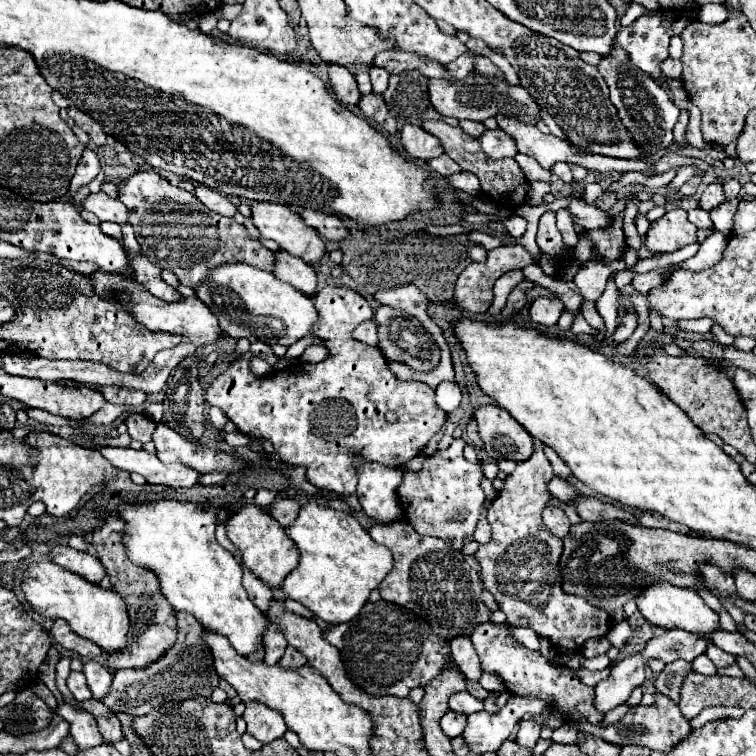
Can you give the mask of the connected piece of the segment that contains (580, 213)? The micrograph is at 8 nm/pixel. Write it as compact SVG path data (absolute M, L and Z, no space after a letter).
M572 196L570 204L566 210L572 214L574 224L578 224L584 230L596 230L596 228L606 228L612 220L606 218L606 212L598 210L594 204L586 204L582 198Z

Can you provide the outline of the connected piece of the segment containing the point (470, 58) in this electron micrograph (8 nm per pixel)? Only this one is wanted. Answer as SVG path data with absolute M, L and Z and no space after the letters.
M468 50L460 58L456 58L452 64L448 64L446 68L450 70L452 78L466 78L474 70L474 58L476 58L476 52Z

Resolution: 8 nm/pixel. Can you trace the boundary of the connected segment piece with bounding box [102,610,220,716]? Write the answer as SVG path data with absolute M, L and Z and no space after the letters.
M176 610L178 620L178 640L176 644L162 656L158 662L150 664L142 670L118 670L114 672L114 680L108 696L104 696L104 704L114 714L130 714L142 716L152 708L162 706L170 700L188 700L196 696L210 696L214 688L218 688L218 674L212 664L212 652L202 638L200 624L192 618L192 614Z

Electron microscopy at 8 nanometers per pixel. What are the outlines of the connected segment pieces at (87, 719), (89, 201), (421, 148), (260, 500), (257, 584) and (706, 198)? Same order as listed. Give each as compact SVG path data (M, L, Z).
M62 702L56 708L56 714L60 714L68 724L70 724L70 734L76 740L78 748L94 748L102 740L98 728L96 728L96 718L84 710L78 710L76 706Z
M104 192L90 194L82 202L82 208L92 212L92 214L96 214L100 220L110 220L110 222L118 222L118 224L124 224L126 218L128 218L126 206L120 200L106 196Z
M406 124L402 128L402 138L400 140L404 144L404 150L412 158L418 158L418 160L432 160L432 158L438 158L444 152L438 138L428 134L420 126Z
M260 489L254 496L255 504L261 507L270 506L273 503L276 495L277 493L275 491Z
M244 568L244 588L248 592L248 598L256 604L256 608L260 608L260 612L264 612L264 616L268 616L268 608L274 598L272 588L268 588L264 582L260 582L248 568Z
M716 182L716 184L706 186L706 190L704 190L702 196L700 196L700 204L698 204L698 208L708 212L708 210L720 206L724 200L726 200L726 198L724 198L724 190L722 190L722 186Z

